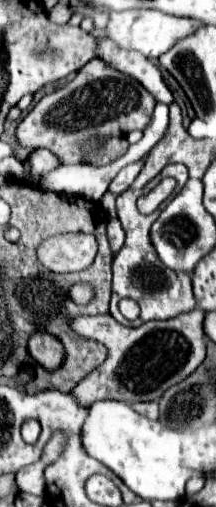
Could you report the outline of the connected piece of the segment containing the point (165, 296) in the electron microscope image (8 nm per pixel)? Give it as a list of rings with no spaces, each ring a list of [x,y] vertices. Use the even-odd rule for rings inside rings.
[[[175,163],[175,165],[167,165],[151,183],[147,183],[141,191],[125,191],[119,195],[117,199],[117,215],[119,215],[119,221],[125,229],[125,245],[121,247],[121,251],[115,255],[113,259],[113,297],[111,297],[111,315],[123,323],[123,325],[129,325],[129,327],[137,327],[141,323],[147,323],[147,321],[153,321],[153,319],[171,319],[171,317],[177,317],[181,313],[189,313],[197,307],[197,301],[193,297],[193,289],[191,289],[191,275],[189,273],[177,273],[177,271],[171,271],[167,269],[161,259],[157,257],[157,251],[149,239],[149,229],[153,225],[153,221],[159,217],[163,205],[153,211],[151,215],[143,215],[139,213],[135,201],[139,195],[145,195],[149,193],[163,177],[175,177],[177,179],[177,187],[183,187],[189,179],[187,175],[187,167],[181,165],[181,163]],[[123,297],[131,297],[139,303],[141,307],[141,315],[137,321],[127,321],[119,309],[117,309],[117,303],[123,299]]]

